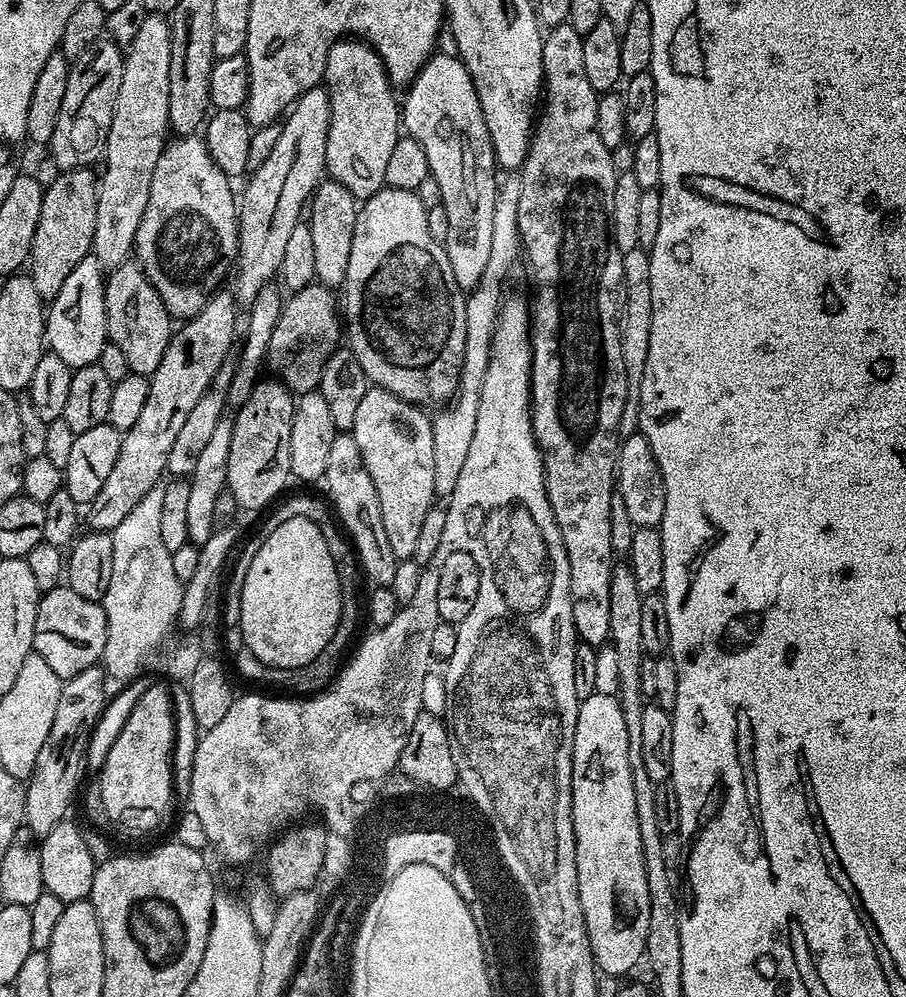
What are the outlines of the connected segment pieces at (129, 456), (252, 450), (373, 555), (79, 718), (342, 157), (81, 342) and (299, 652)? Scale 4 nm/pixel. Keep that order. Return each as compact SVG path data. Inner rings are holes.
M217 290L200 313L183 321L173 331L166 354L162 354L162 362L158 362L158 370L148 380L146 406L142 406L134 426L121 435L118 462L114 462L114 470L110 470L105 485L98 490L87 509L86 524L89 529L111 533L118 522L122 522L122 518L126 518L126 514L142 502L144 495L161 483L166 472L166 458L170 458L170 446L174 446L178 430L182 430L182 425L186 423L186 414L194 410L198 398L202 398L202 394L212 387L214 374L218 374L222 362L229 359L231 352L228 351L238 340L238 301L231 291L224 291Z
M257 384L244 405L235 409L232 420L230 462L226 466L226 490L234 494L241 509L267 509L267 504L287 486L292 476L290 426L294 422L296 400L291 391L272 384Z
M337 434L334 438L322 484L323 487L328 487L327 499L355 549L359 571L365 577L368 575L373 580L373 585L390 586L394 582L394 570L398 561L394 550L390 550L386 529L382 527L382 510L378 510L378 490L374 490L374 482L370 482L370 474L358 450L358 442L354 442L351 434Z
M97 666L74 674L74 678L64 681L64 689L58 698L58 711L54 714L54 726L38 754L38 762L32 775L26 781L26 810L24 824L33 837L42 838L58 826L69 815L72 799L77 799L81 791L80 779L84 776L84 763L88 760L88 743L92 740L92 731L104 712L103 667Z
M341 38L336 41L335 44L331 44L328 47L328 55L323 61L324 64L324 80L322 80L323 87L328 90L328 97L330 98L330 110L332 111L332 117L330 118L330 130L328 131L328 141L326 142L326 158L324 159L324 167L327 175L338 181L342 186L346 186L346 190L350 192L353 200L357 202L363 202L369 200L375 192L380 191L385 187L384 179L386 178L386 165L390 162L390 153L393 152L394 146L399 142L402 135L402 108L398 103L398 96L394 91L394 85L391 80L388 79L388 72L384 69L384 63L380 60L379 56L359 38Z
M90 254L70 270L62 290L50 301L46 308L46 344L66 366L73 370L97 363L108 339L108 319L104 305L104 286L106 283L102 267Z
M306 518L287 519L262 542L246 570L239 625L243 647L272 668L306 666L334 638L340 606L338 573L322 530Z

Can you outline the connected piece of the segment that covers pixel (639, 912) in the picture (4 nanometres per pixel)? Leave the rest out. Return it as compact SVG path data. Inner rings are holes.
M597 690L590 698L580 701L572 755L572 821L576 839L578 898L582 902L582 914L597 969L603 975L617 978L624 978L636 963L644 960L646 926L650 926L642 834L638 834L638 810L634 802L627 742L626 721L615 695L607 696L604 690Z

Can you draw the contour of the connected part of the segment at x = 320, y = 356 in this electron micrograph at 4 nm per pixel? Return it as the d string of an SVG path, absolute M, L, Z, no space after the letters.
M313 282L302 290L291 293L283 301L274 334L270 334L266 368L269 373L272 371L277 376L277 381L284 380L280 381L283 387L293 393L319 389L322 366L326 366L326 358L330 358L330 354L338 347L336 339L339 336L341 339L342 322L338 317L337 305L336 308L332 305L332 296L334 294L331 289Z

